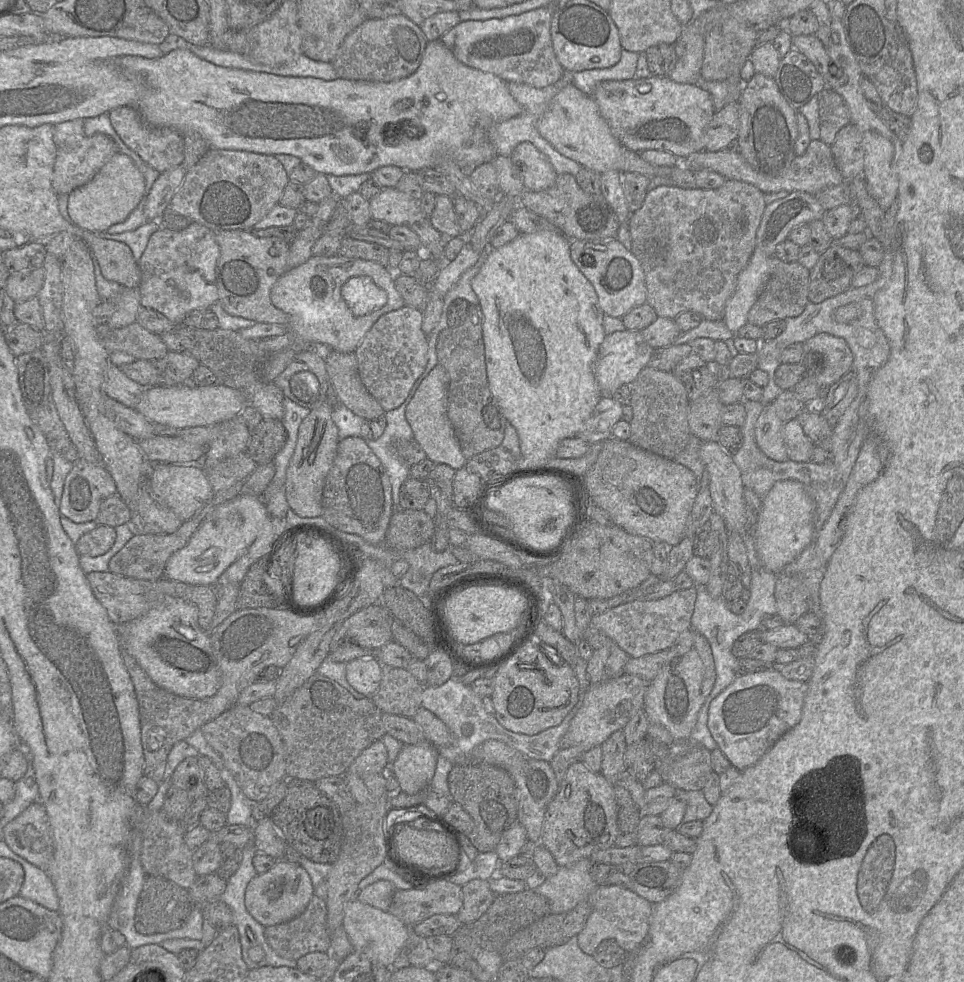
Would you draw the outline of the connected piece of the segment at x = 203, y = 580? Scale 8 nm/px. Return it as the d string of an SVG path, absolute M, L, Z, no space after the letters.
M240 495L232 500L207 507L207 515L187 544L167 561L164 577L189 586L212 586L223 572L253 543L270 518L261 497Z

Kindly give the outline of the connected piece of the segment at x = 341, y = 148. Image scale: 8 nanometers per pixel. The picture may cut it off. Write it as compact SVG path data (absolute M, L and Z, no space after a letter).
M440 39L429 41L423 58L417 70L408 77L391 82L374 82L361 80L347 80L337 78L325 81L313 77L279 76L263 72L252 72L242 69L232 69L216 66L203 60L187 49L176 49L155 59L141 56L122 56L114 59L113 63L128 77L142 84L142 96L136 106L142 117L152 126L168 127L181 133L191 131L199 133L208 143L210 149L241 150L266 155L290 154L297 156L302 162L310 165L316 173L332 174L335 176L372 173L382 166L397 166L405 171L419 171L424 168L435 167L443 157L453 159L463 170L470 172L486 162L492 162L496 156L491 143L491 130L499 122L510 119L521 113L519 103L511 95L506 81L492 73L471 68L461 63Z

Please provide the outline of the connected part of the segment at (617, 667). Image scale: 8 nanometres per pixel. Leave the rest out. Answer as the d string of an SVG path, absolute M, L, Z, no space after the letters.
M609 639L598 649L594 649L592 657L587 661L587 675L591 685L600 684L620 677L630 656Z

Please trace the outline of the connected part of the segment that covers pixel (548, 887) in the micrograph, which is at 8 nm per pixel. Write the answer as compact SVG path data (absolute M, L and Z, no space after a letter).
M583 858L570 866L559 866L555 874L547 877L540 886L534 889L548 899L549 914L568 912L580 902L589 900L591 893L598 887L591 875L593 865L591 858Z

